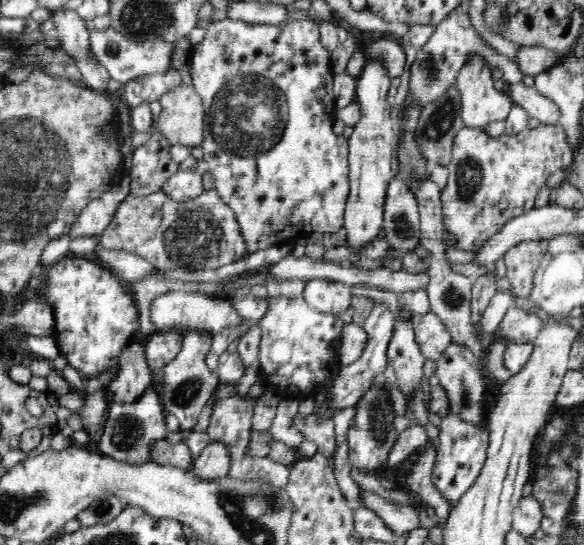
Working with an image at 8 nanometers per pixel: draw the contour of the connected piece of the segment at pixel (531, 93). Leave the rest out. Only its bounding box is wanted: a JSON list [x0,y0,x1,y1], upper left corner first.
[505,82,561,124]

